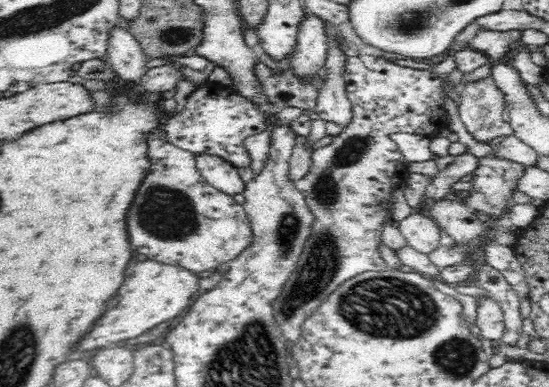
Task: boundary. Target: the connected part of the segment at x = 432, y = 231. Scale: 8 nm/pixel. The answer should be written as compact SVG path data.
M411 214L398 224L398 230L403 234L407 246L416 252L429 254L439 248L441 230L431 217Z

